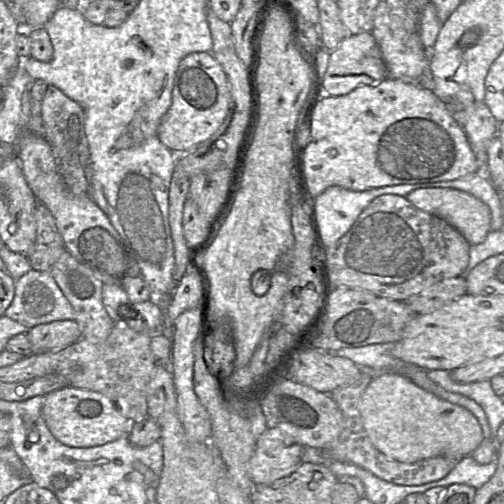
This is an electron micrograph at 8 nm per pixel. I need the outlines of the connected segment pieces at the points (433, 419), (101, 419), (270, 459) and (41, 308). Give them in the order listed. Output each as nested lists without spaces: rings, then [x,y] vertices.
[[[381,372],[374,377],[360,398],[359,412],[374,446],[403,463],[438,456],[460,461],[484,440],[478,419],[468,409],[424,390],[396,372]]]
[[[71,386],[46,395],[41,415],[52,435],[70,447],[88,448],[104,445],[129,435],[131,420],[125,417],[118,405],[106,395]]]
[[[266,429],[259,437],[250,460],[249,473],[255,484],[270,485],[289,476],[301,462],[304,446],[288,432]]]
[[[47,271],[29,272],[15,280],[15,295],[4,315],[31,329],[40,324],[60,320],[75,320],[75,313],[58,284]]]

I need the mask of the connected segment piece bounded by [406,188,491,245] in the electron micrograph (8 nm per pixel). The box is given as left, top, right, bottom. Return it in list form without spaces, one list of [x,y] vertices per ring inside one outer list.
[[[450,188],[418,189],[411,192],[406,198],[416,208],[447,221],[464,236],[470,245],[483,243],[491,231],[490,208],[464,191]]]

